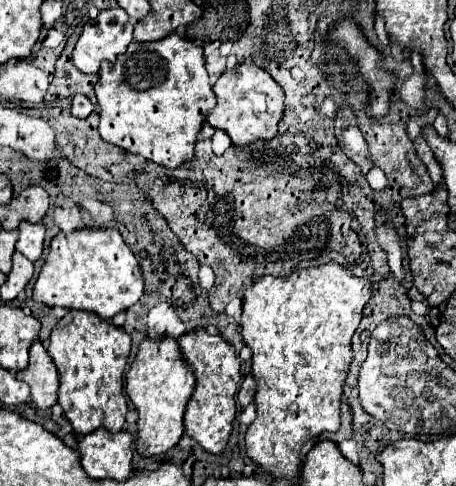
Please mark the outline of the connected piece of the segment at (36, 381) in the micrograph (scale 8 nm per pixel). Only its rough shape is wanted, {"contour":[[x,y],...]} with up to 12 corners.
{"contour":[[40,341],[30,365],[16,373],[30,385],[38,409],[50,409],[58,393],[58,369]]}

